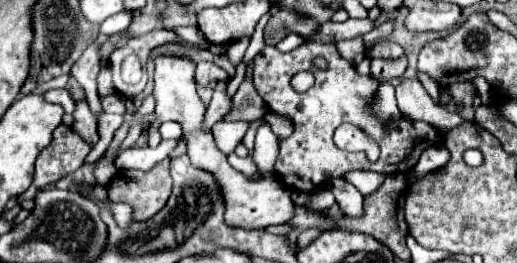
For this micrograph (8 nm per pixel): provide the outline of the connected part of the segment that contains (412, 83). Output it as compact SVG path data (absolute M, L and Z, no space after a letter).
M418 79L400 81L400 85L396 87L396 99L402 115L406 115L408 119L426 121L438 129L452 129L466 121L458 113L436 105Z

